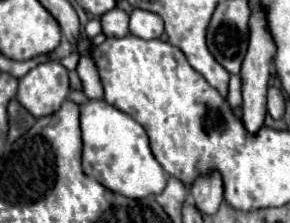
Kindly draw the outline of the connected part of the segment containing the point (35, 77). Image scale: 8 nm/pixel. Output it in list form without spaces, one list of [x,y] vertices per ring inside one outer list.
[[[48,61],[36,65],[20,79],[16,99],[38,119],[56,113],[68,93],[68,71],[58,61]]]

